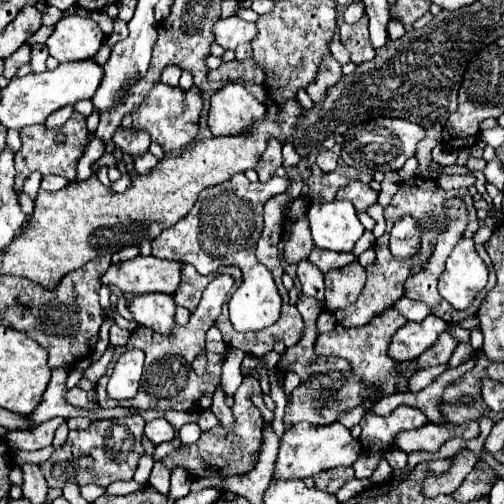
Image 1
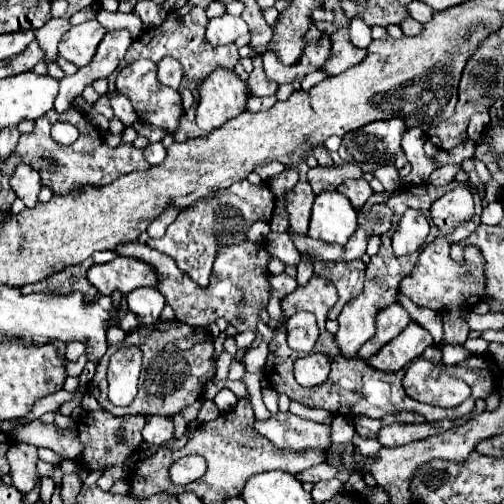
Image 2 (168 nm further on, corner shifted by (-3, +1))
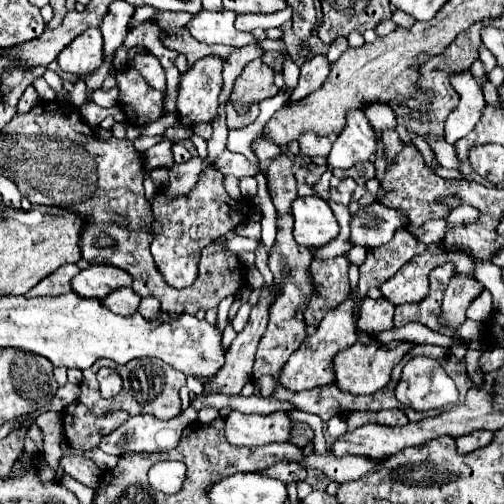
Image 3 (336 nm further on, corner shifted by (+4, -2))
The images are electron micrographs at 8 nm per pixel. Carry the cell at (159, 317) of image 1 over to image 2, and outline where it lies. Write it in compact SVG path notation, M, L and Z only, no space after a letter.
M152 287L134 289L132 293L126 295L126 301L128 301L128 309L136 317L140 317L140 323L144 323L144 325L154 325L156 321L160 321L160 313L166 305L164 295L160 295Z

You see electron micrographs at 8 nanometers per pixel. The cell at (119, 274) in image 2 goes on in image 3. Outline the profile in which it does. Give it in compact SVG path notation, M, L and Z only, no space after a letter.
M91 264L71 282L71 290L83 298L105 298L105 294L121 286L131 286L131 276L121 268L105 264Z

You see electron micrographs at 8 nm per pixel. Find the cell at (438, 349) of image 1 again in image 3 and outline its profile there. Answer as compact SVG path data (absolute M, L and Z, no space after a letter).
M457 274L449 280L443 296L443 314L441 322L447 326L457 328L465 320L465 310L477 298L483 290L483 284L479 284L475 278L469 278L465 274Z

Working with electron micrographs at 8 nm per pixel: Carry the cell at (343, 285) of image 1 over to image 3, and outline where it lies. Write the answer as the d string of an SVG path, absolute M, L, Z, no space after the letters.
M313 258L309 264L309 274L313 282L313 294L309 296L305 308L305 326L319 326L329 310L335 310L351 294L347 278L347 258Z

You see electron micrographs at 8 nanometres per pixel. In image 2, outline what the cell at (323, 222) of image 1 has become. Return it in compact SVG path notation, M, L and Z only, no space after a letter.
M322 191L316 195L308 235L324 243L344 245L358 227L358 213L338 191Z

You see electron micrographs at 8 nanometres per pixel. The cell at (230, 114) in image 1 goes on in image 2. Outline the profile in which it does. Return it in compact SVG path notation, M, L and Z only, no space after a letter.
M216 69L198 89L196 125L206 133L212 133L216 127L222 127L226 121L246 111L246 83L230 69Z

